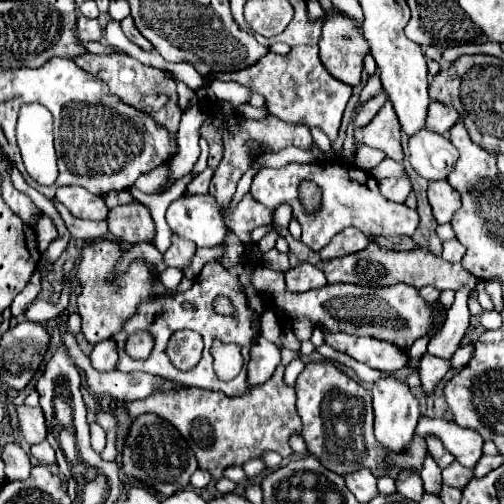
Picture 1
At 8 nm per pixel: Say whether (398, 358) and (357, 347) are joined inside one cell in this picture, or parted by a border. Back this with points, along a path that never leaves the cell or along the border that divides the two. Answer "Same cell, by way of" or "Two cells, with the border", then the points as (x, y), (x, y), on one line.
Same cell, by way of (387, 362)

